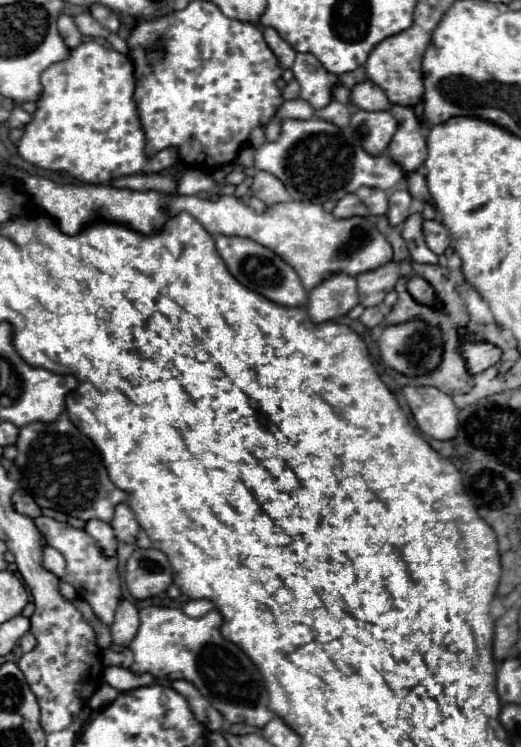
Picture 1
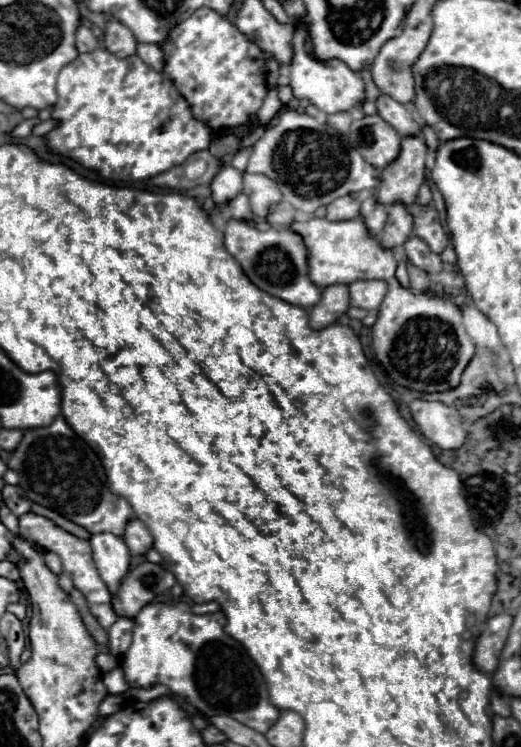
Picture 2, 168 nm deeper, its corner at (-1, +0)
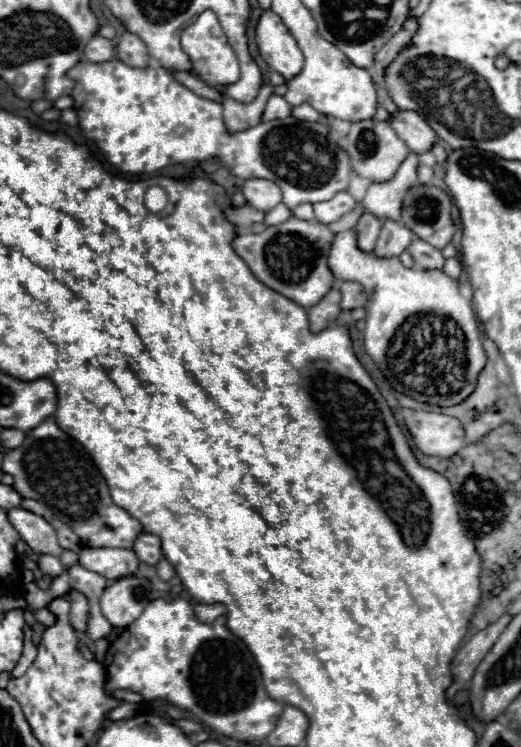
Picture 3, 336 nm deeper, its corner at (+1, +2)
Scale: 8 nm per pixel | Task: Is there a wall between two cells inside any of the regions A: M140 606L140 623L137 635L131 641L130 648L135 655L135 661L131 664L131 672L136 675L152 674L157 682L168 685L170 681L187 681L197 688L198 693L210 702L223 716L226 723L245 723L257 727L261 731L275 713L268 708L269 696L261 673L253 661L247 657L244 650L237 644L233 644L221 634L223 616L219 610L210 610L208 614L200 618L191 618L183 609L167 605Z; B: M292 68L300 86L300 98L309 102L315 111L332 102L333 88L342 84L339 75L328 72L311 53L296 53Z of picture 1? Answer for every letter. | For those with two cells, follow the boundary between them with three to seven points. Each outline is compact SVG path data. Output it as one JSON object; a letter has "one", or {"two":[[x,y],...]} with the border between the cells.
{"A":"one","B":"one"}

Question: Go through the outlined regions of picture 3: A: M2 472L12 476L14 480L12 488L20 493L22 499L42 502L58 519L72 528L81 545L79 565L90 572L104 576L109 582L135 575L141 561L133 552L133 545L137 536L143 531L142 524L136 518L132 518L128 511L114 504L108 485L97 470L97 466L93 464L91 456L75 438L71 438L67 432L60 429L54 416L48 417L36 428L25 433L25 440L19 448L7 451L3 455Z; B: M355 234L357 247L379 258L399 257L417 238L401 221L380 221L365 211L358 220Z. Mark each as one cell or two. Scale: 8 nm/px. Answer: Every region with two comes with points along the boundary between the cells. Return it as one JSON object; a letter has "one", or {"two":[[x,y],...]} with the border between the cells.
{"A":{"two":[[81,547],[124,547],[132,549]]},"B":{"two":[[383,221],[372,250],[373,252]]}}

